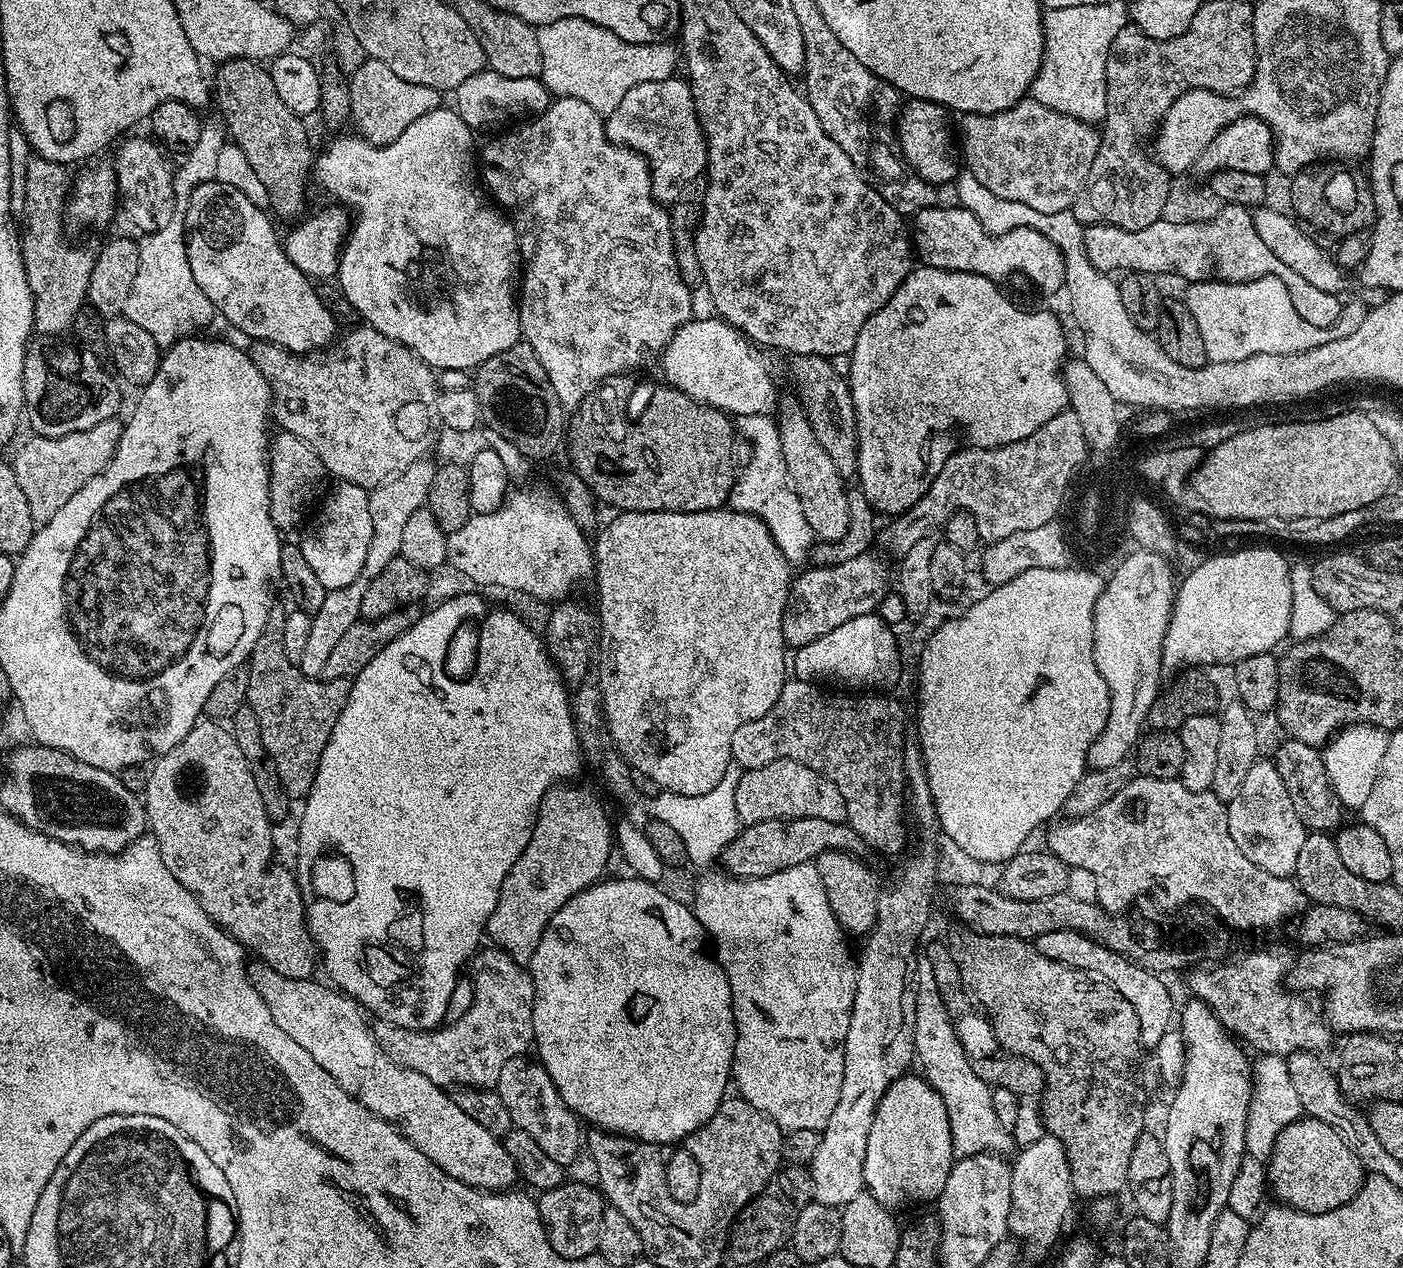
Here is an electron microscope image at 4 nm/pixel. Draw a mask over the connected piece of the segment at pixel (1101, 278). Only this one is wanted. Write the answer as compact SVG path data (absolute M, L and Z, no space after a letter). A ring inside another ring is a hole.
M963 171L954 184L956 188L957 203L967 208L978 218L984 230L992 235L998 236L1013 227L1032 227L1044 234L1058 246L1063 255L1065 263L1065 291L1068 308L1079 333L1084 332L1084 316L1080 316L1080 304L1076 300L1122 300L1119 283L1107 273L1097 270L1090 260L1087 259L1083 246L1084 226L1077 220L1071 209L1047 214L1040 210L1031 209L1022 202L1013 202L1010 199L1000 198L987 190L969 171Z

